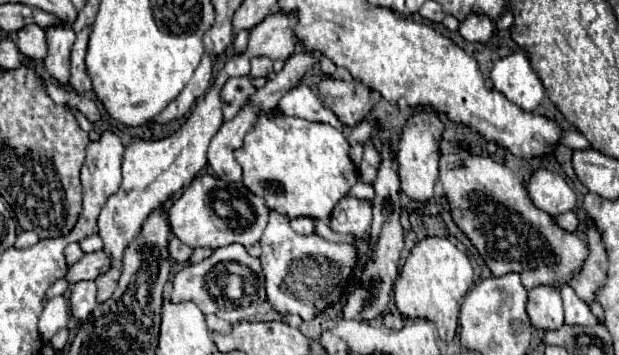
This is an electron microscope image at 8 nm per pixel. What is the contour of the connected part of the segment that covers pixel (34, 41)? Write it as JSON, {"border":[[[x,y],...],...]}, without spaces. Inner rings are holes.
{"border":[[[30,24],[18,32],[18,50],[32,58],[32,60],[44,60],[46,56],[46,36],[44,30],[36,24]]]}

